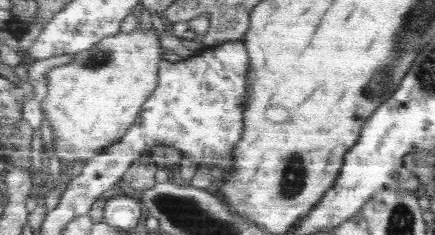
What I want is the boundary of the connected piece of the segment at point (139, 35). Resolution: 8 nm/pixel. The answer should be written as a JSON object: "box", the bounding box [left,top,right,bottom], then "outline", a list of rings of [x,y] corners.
{"box":[42,28,166,168],"outline":[[[152,28],[151,31],[137,29],[132,33],[112,35],[91,50],[74,54],[70,63],[50,71],[49,91],[42,108],[53,129],[55,153],[63,167],[69,168],[78,160],[88,163],[110,146],[122,141],[128,130],[136,124],[144,104],[160,85],[160,63],[163,63],[166,52],[160,40],[162,33]]]}

